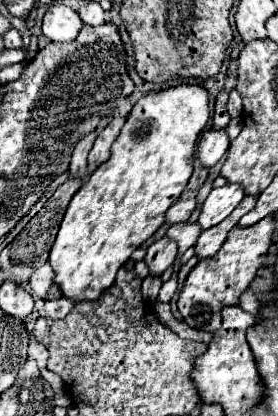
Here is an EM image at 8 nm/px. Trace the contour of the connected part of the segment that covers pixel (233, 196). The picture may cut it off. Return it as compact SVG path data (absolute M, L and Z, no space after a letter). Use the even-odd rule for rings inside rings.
M226 183L218 189L212 189L202 205L198 225L202 229L210 229L218 225L222 219L226 219L234 211L234 207L242 199L244 199L244 189L238 183Z

